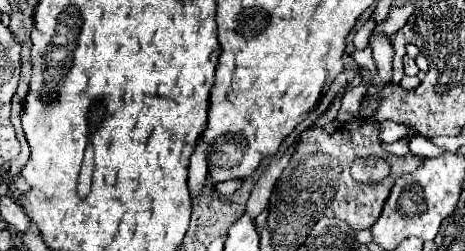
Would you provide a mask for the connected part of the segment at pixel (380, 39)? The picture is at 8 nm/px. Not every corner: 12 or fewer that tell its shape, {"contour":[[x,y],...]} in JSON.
{"contour":[[383,33],[371,37],[379,75],[373,83],[391,83],[395,49]]}

